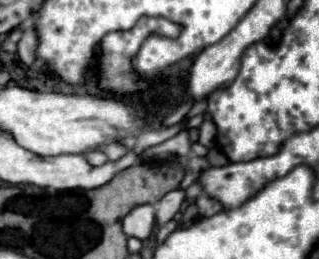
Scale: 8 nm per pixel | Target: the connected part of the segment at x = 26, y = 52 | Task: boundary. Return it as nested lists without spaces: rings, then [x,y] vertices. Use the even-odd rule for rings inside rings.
[[[25,26],[23,28],[23,38],[17,44],[17,56],[19,56],[19,60],[25,68],[29,68],[35,62],[35,44],[37,44],[35,30],[31,26]]]

